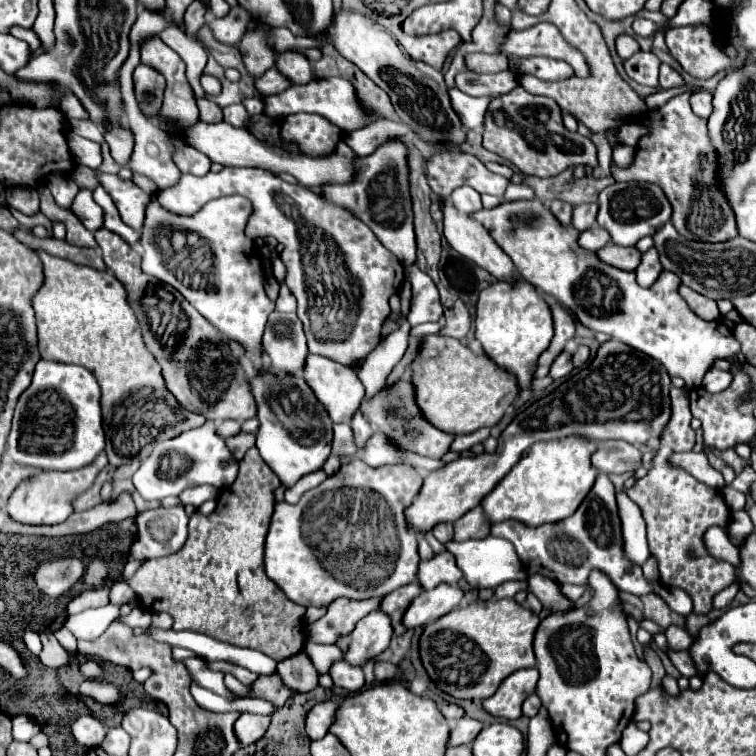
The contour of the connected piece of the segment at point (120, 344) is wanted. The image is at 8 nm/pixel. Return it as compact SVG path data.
M38 251L38 257L44 263L44 285L34 295L34 309L38 315L38 345L42 357L60 363L82 365L92 371L102 387L102 415L106 431L106 455L110 465L120 467L122 463L140 457L146 459L154 443L172 439L188 429L200 427L206 419L198 413L184 409L176 397L166 389L162 367L156 357L146 349L140 323L136 313L126 301L124 285L114 277L112 271L98 271L94 267L76 265L72 261L52 257L44 251Z

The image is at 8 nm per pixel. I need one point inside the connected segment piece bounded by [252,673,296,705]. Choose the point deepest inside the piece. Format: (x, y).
(271, 687)

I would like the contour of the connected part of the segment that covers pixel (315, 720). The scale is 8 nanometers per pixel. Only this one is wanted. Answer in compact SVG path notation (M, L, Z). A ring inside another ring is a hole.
M324 701L324 703L318 703L310 709L308 717L306 717L306 733L310 735L310 739L322 739L328 729L330 729L330 723L334 723L334 713L336 713L338 705L332 703L332 701Z

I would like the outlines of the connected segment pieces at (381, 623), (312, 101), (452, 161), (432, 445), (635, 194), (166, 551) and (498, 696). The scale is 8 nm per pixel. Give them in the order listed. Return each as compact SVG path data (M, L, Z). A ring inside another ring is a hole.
M376 609L356 623L354 631L350 633L350 645L344 659L354 667L362 667L366 661L386 651L390 639L392 639L390 619L386 619L386 615L382 615L382 611Z
M324 77L324 79L312 79L306 85L292 85L290 89L286 89L284 93L278 95L270 95L264 97L264 113L276 113L276 109L286 109L286 113L318 113L322 117L326 117L328 121L334 121L342 131L350 131L350 129L358 129L360 125L368 125L372 121L376 121L378 117L368 115L362 105L356 103L354 97L354 89L352 85L342 79L342 77Z
M438 149L426 161L428 163L428 185L434 193L448 197L456 187L470 185L480 195L496 195L504 197L506 179L496 175L484 167L484 163L472 153Z
M410 375L398 379L398 383L382 387L374 397L364 399L360 405L362 415L368 419L368 423L372 423L380 433L384 433L386 437L390 437L394 441L394 445L424 455L424 457L432 457L432 459L442 459L452 441L454 441L454 433L444 433L438 431L432 423L428 423L422 413L420 407L416 405L416 393L414 393L414 383L410 379Z
M626 181L626 183L614 183L606 187L598 197L598 225L606 227L610 231L612 243L630 247L636 245L642 237L652 237L664 223L672 217L672 205L666 199L664 191L654 183L640 183L640 181Z
M182 505L140 511L136 515L136 525L140 525L140 529L138 529L138 537L136 537L130 553L134 559L140 559L140 561L172 555L182 549L182 545L186 543L186 537L188 537L188 515L184 513Z
M522 669L502 681L498 691L484 701L484 709L494 717L518 719L522 715L522 703L528 695L536 693L538 669Z

